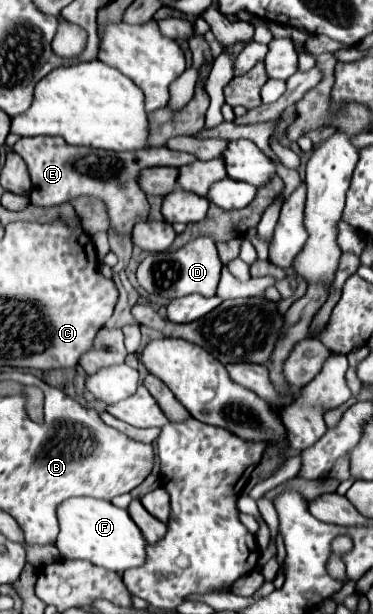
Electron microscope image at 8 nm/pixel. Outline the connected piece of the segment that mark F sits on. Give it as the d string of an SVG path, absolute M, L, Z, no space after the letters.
M72 497L58 507L60 535L56 541L58 551L66 559L84 559L108 571L122 575L126 569L142 567L146 563L146 539L126 509L110 501L92 497Z

